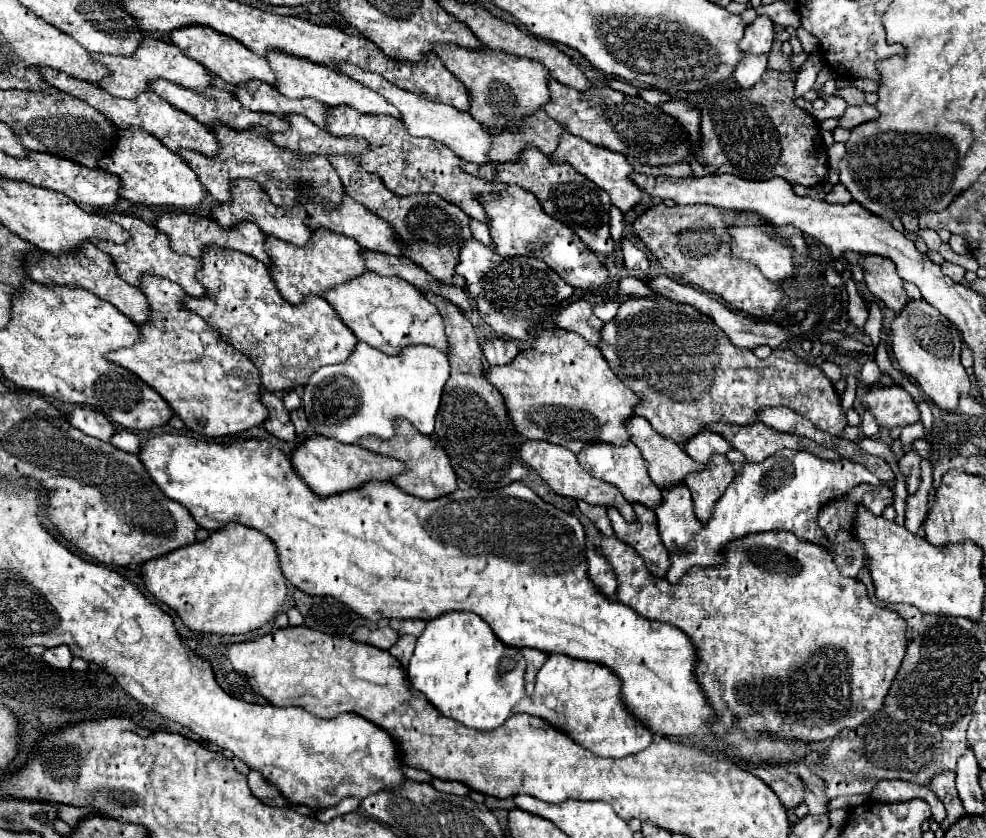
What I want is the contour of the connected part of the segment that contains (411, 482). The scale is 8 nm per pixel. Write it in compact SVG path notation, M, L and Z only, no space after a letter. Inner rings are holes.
M398 421L396 425L398 425L396 437L392 437L388 441L380 441L378 437L366 437L364 441L360 441L360 445L372 453L378 453L384 457L394 457L408 465L408 471L404 471L396 479L392 479L394 485L398 485L408 495L414 495L420 499L438 499L438 497L454 493L458 489L458 485L456 485L458 475L454 473L444 449L440 449L440 445L436 441L432 441L432 437L422 435L418 429L414 429L412 423Z

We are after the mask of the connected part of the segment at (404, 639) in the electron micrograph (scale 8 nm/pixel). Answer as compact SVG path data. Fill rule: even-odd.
M402 635L398 641L396 641L396 645L392 645L392 649L388 649L400 663L402 663L402 667L406 669L408 667L408 663L410 663L410 657L412 657L412 653L414 653L414 645L416 645L416 637L412 637L412 635Z

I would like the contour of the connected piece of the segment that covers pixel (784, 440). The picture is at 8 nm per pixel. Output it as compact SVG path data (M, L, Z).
M764 423L756 425L712 425L714 433L720 433L726 441L730 441L732 447L736 447L744 457L752 463L762 463L766 457L774 455L780 449L798 449L798 451L808 451L814 453L820 459L830 459L830 461L840 461L842 457L834 449L826 449L824 445L816 445L812 439L792 435L792 433L782 433L776 431Z

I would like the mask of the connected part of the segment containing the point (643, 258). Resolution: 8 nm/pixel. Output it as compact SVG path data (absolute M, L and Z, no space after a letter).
M622 237L620 241L622 253L624 253L624 267L630 271L648 271L650 269L650 259L644 249L640 249L632 239Z

